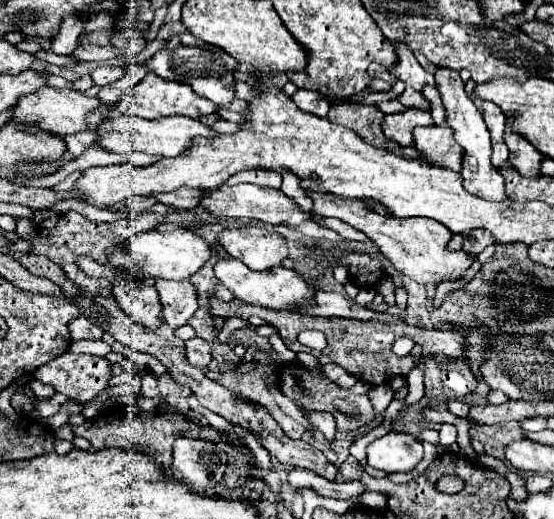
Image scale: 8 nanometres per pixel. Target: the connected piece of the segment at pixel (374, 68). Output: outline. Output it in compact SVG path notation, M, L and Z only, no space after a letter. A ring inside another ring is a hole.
M372 63L372 65L368 67L368 75L370 75L370 77L380 77L380 79L386 79L386 81L394 83L392 73L390 73L386 67L382 67L380 63Z

